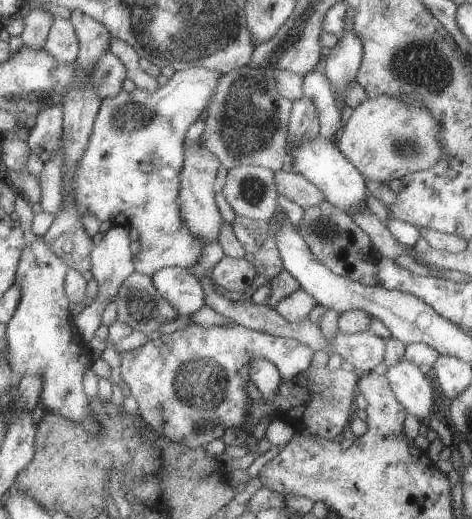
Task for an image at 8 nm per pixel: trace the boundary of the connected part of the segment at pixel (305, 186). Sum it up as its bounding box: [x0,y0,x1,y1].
[276,169,328,210]

